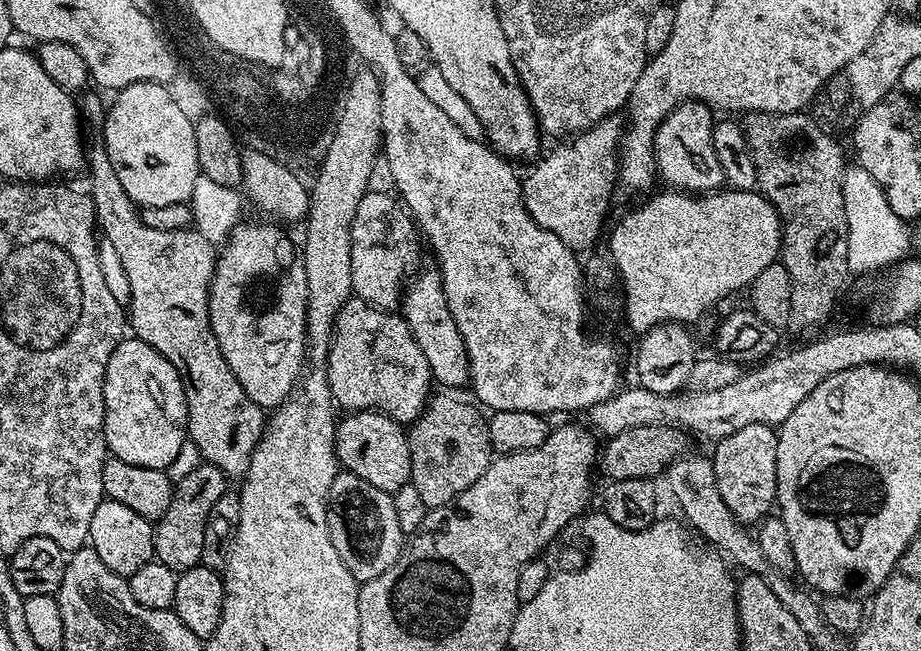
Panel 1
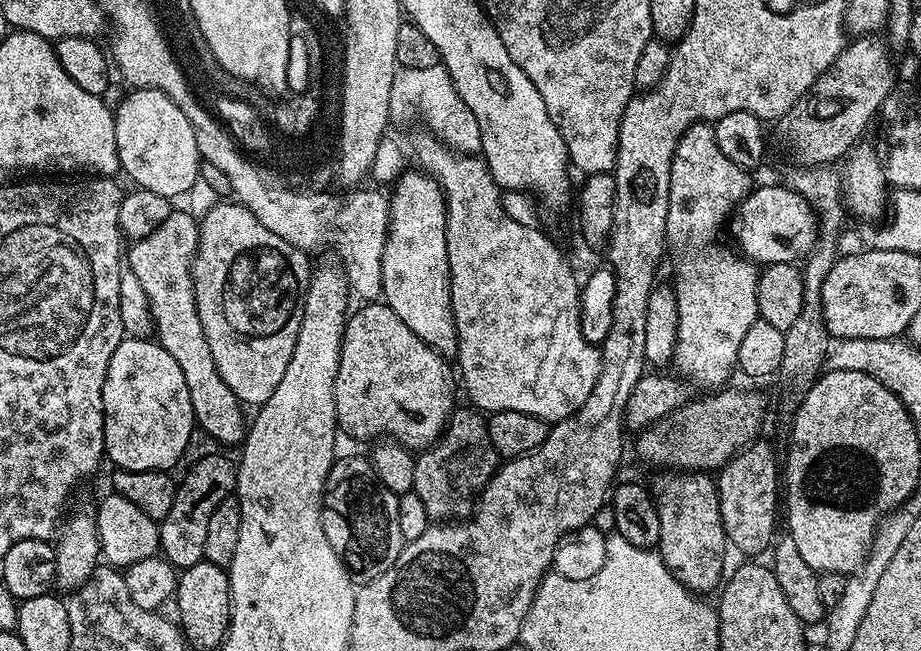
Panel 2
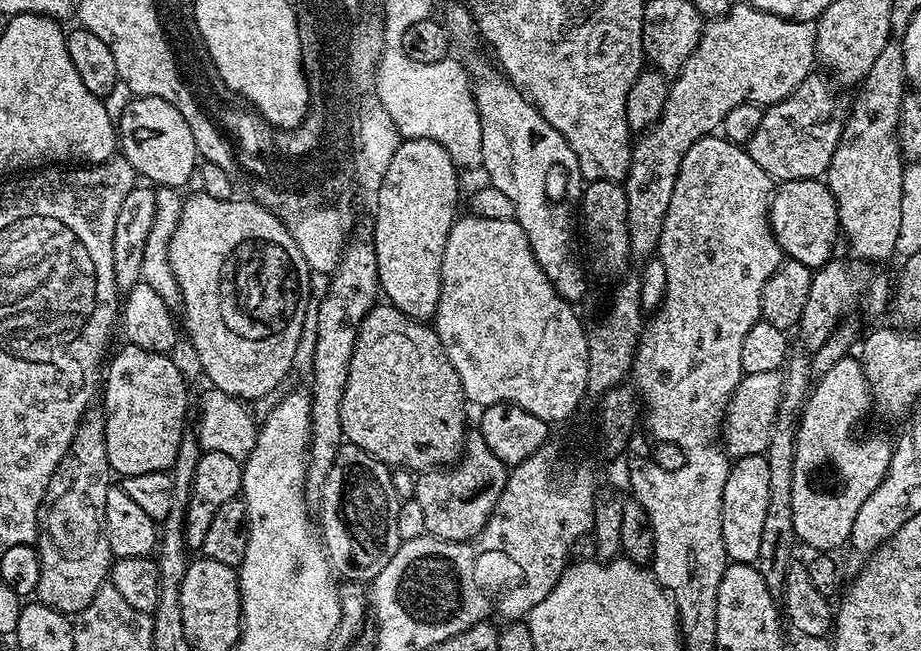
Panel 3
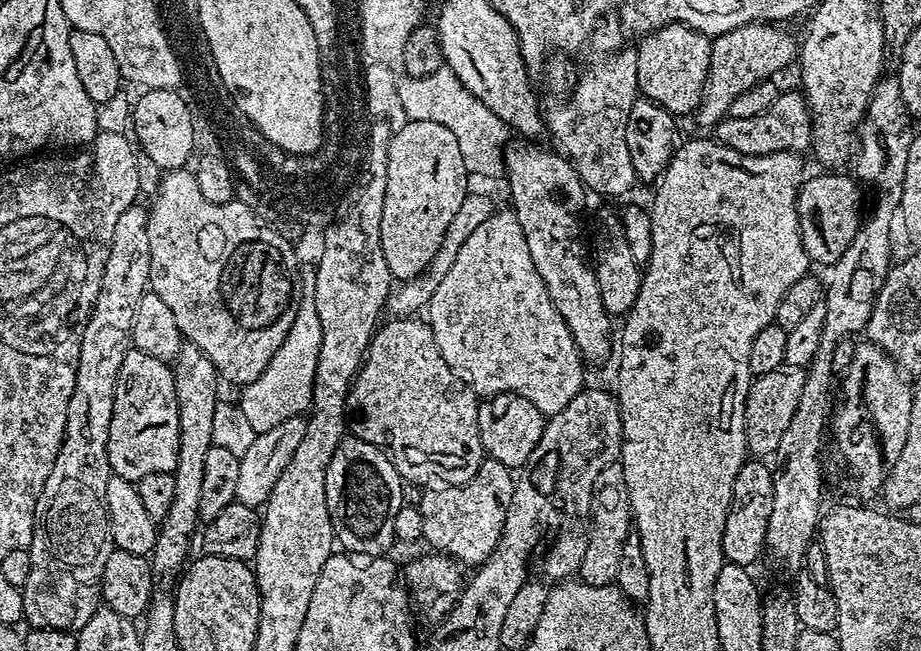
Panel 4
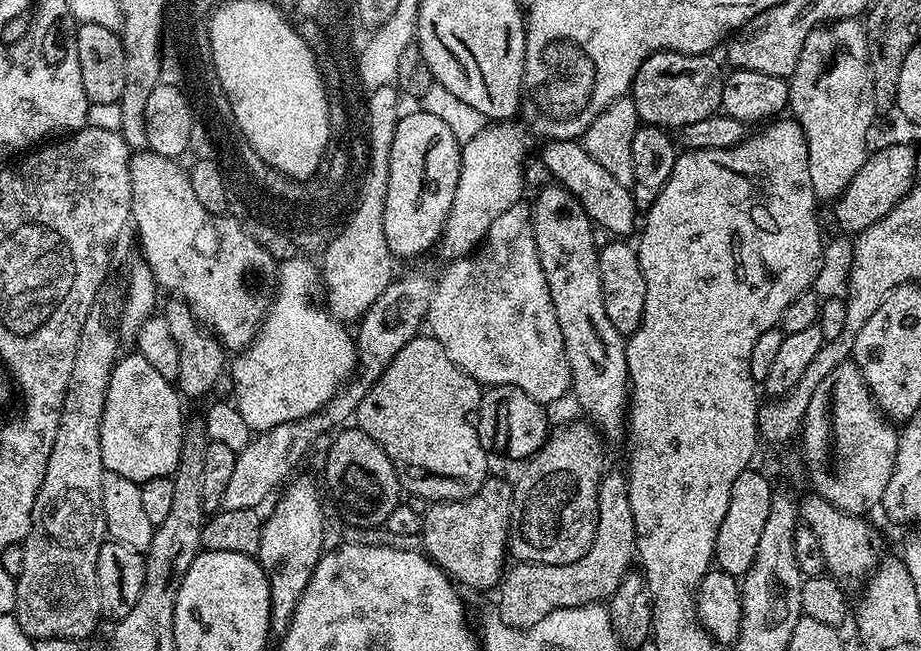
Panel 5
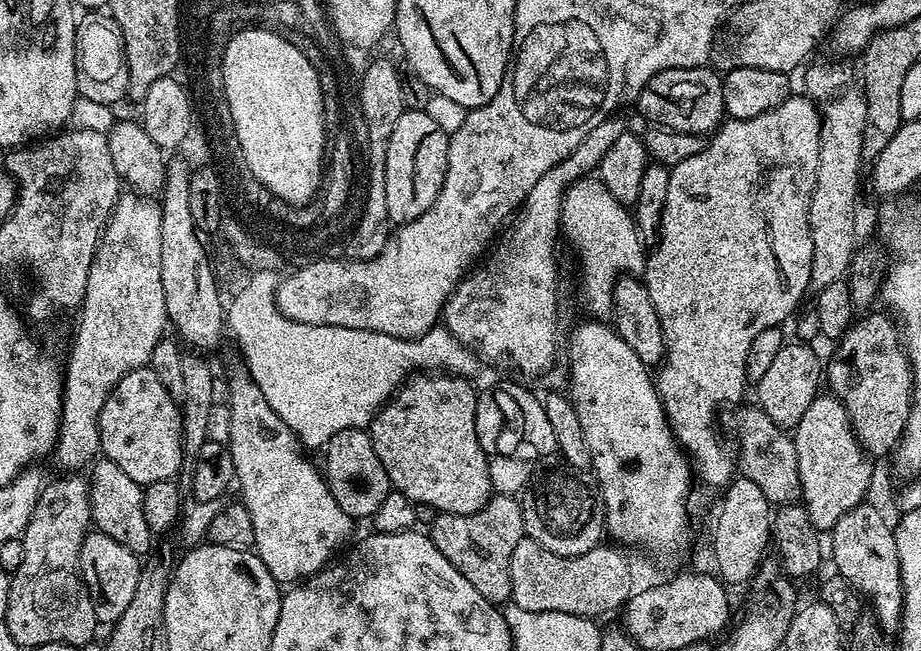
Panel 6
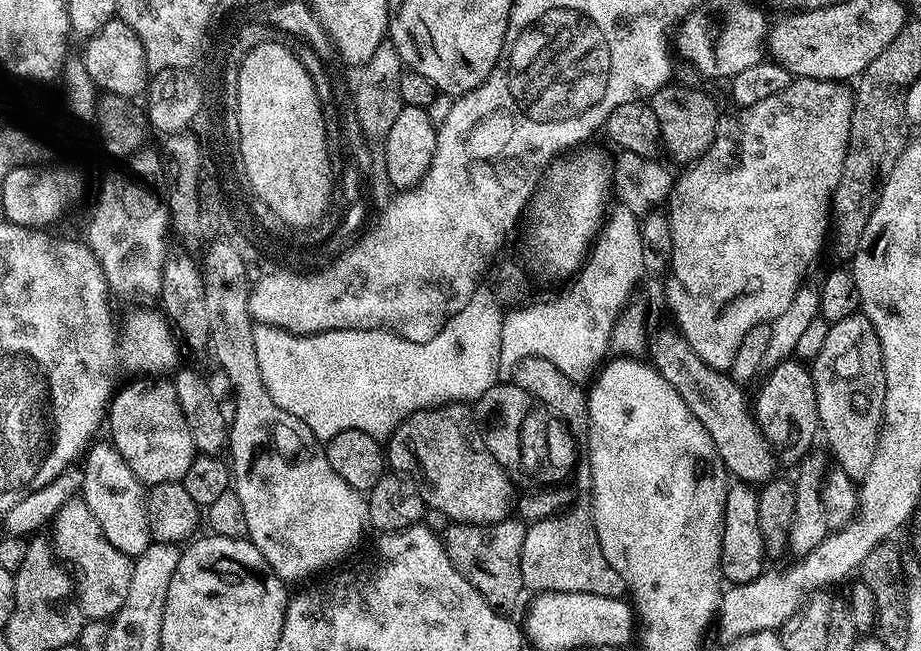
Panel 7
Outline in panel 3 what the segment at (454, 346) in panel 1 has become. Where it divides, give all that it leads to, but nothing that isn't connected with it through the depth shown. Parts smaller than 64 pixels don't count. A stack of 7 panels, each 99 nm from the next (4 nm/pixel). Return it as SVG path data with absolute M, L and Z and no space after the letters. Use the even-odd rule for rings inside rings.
M414 137L412 139L401 139L398 147L392 150L392 156L388 160L386 170L378 180L378 208L374 223L371 225L372 244L371 251L376 253L376 265L378 266L378 278L380 279L380 292L385 296L387 303L393 304L399 312L404 312L407 316L413 316L415 320L431 321L436 315L436 304L440 301L440 287L444 279L442 278L442 258L446 250L448 235L452 229L454 221L457 219L456 203L460 200L460 180L456 177L458 167L452 160L447 150L437 141L428 137Z

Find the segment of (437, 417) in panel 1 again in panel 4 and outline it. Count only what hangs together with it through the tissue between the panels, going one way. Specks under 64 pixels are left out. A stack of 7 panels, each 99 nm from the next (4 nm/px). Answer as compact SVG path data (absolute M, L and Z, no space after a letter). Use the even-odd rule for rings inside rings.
M485 458L475 474L455 486L432 486L418 505L422 516L423 543L451 556L461 566L479 566L498 546L516 489L513 473L502 462Z

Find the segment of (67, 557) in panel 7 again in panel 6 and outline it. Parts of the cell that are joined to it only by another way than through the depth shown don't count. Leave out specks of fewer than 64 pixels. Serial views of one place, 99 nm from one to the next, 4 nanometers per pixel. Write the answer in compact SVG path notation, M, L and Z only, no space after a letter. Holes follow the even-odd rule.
M92 530L82 542L78 567L88 586L88 592L92 595L97 621L105 626L115 624L122 618L122 614L126 614L126 606L130 606L130 601L134 599L134 590L138 590L141 557L137 553L126 550L122 542L114 542L114 538L98 530Z

